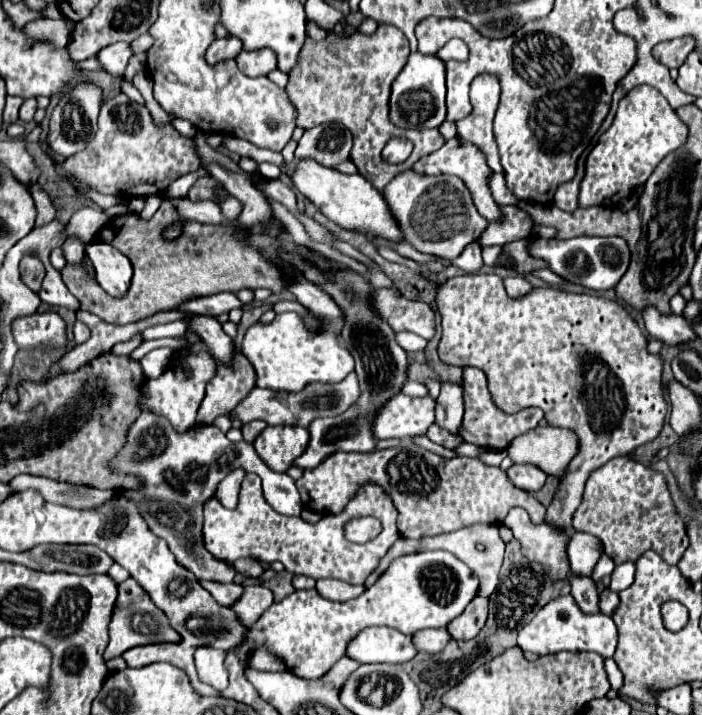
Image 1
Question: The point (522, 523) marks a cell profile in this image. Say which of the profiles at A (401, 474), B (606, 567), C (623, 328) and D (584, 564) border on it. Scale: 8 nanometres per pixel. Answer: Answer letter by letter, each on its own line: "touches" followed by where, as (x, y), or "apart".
A: touches (525, 511)
B: apart
C: touches (557, 527)
D: touches (566, 554)

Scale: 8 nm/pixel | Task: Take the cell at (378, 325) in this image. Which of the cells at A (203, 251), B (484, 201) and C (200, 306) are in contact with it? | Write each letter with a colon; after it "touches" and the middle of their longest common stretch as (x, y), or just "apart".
A: touches (308, 258)
B: apart
C: apart

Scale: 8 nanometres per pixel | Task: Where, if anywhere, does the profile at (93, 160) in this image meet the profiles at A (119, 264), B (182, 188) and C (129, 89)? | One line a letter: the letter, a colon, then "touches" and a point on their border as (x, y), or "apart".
A: apart
B: touches (180, 177)
C: touches (131, 99)

